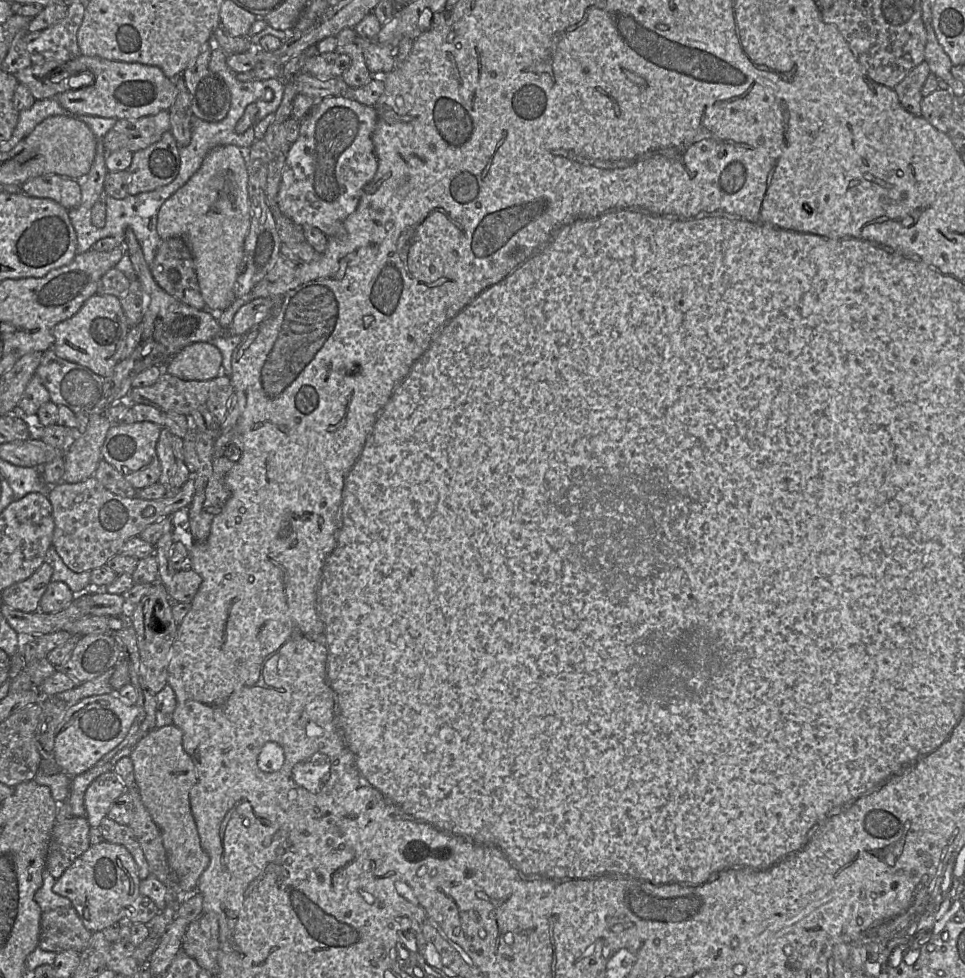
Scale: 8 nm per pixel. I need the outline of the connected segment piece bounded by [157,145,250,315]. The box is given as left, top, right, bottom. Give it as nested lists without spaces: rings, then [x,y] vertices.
[[[234,145],[212,149],[195,174],[160,207],[157,232],[161,240],[179,237],[189,247],[206,310],[215,315],[236,299],[235,282],[250,227],[246,151]]]

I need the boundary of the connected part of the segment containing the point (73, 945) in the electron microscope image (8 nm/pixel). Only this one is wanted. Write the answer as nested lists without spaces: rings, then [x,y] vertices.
[[[58,907],[42,913],[39,947],[59,953],[74,950],[81,953],[91,937],[72,907]]]

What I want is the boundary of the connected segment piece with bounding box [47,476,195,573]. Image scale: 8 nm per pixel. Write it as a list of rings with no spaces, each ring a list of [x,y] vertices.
[[[94,476],[78,483],[60,482],[49,487],[47,497],[55,525],[52,547],[76,573],[105,565],[128,539],[139,536],[147,526],[161,518],[172,517],[173,530],[175,522],[180,521],[185,526],[186,509],[195,492],[193,476],[178,491],[169,492],[168,488],[168,493],[157,500],[121,497],[106,489]]]

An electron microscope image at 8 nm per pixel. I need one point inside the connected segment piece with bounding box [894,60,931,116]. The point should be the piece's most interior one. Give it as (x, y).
(908, 91)

